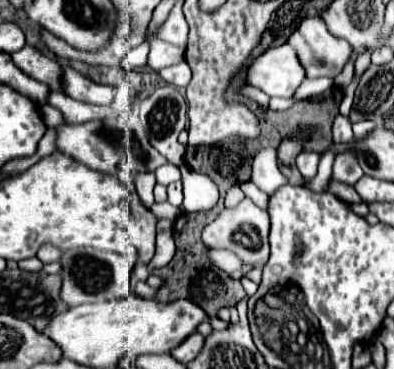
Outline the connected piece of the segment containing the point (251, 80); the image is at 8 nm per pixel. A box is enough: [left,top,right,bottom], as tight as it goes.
[248,43,304,97]

